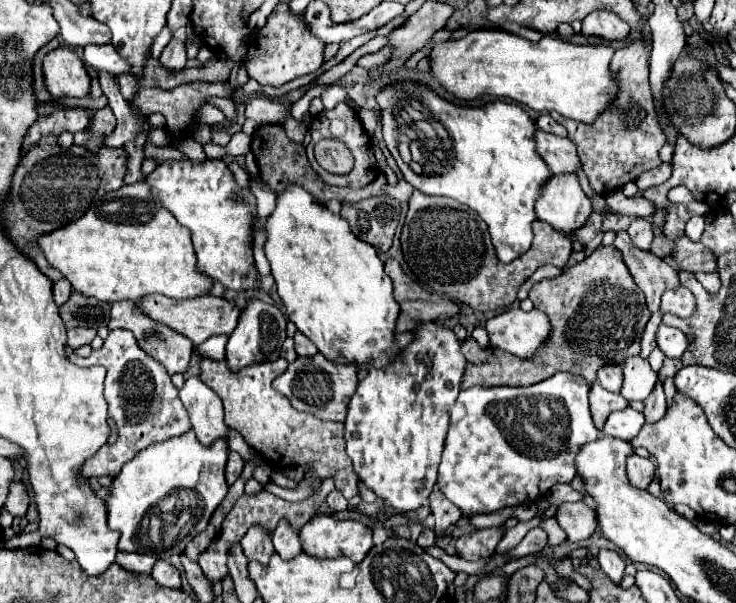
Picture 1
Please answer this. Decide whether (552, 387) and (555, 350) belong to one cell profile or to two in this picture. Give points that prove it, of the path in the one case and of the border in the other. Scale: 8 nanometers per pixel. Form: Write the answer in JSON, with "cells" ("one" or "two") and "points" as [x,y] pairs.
{"cells":"two","points":[[473,386],[532,386],[537,384],[537,382],[542,382],[554,376],[557,372],[572,372],[573,374],[583,376],[585,380],[592,383]]}

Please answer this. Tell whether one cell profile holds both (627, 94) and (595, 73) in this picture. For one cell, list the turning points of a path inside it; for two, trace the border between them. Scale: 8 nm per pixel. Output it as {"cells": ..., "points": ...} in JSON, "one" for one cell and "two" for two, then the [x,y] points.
{"cells":"two","points":[[595,121],[605,112],[610,101],[613,101],[614,93],[617,93],[618,90],[618,82],[614,79],[614,74],[609,68],[614,51]]}

